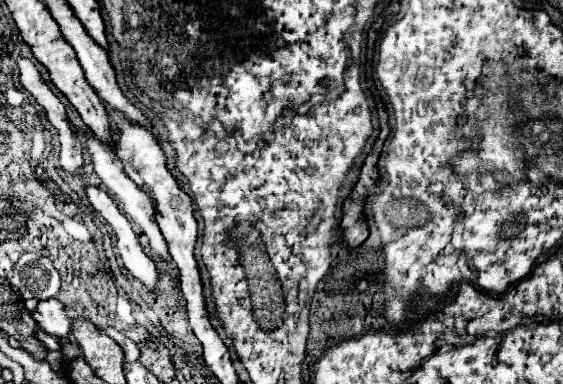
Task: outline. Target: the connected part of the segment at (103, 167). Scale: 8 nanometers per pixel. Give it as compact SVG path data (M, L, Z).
M91 135L91 137L87 139L87 151L89 151L91 159L93 159L95 173L101 177L101 181L105 183L105 187L109 189L109 193L115 195L115 199L119 201L123 213L125 213L127 217L131 217L131 219L139 225L139 229L147 235L151 249L153 249L163 261L167 261L167 263L173 265L173 259L171 259L167 241L165 241L165 237L161 235L161 229L159 229L159 225L157 225L157 221L155 221L155 205L153 205L153 201L129 179L129 175L123 171L123 165L121 165L121 163L115 163L115 153L113 153L111 147L105 147L103 143L99 143L99 139L95 139L95 137Z

